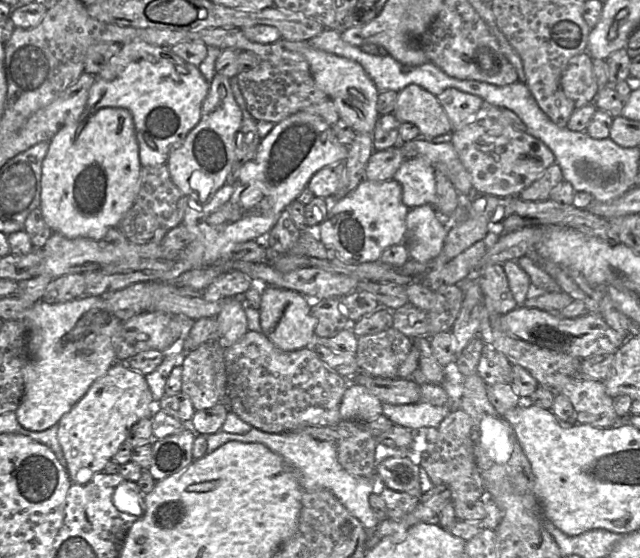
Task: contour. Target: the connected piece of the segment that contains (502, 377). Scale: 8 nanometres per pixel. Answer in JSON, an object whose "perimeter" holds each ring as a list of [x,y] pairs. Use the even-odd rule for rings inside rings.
{"perimeter":[[[485,345],[476,373],[487,386],[512,384],[513,369],[507,358],[489,345]]]}

